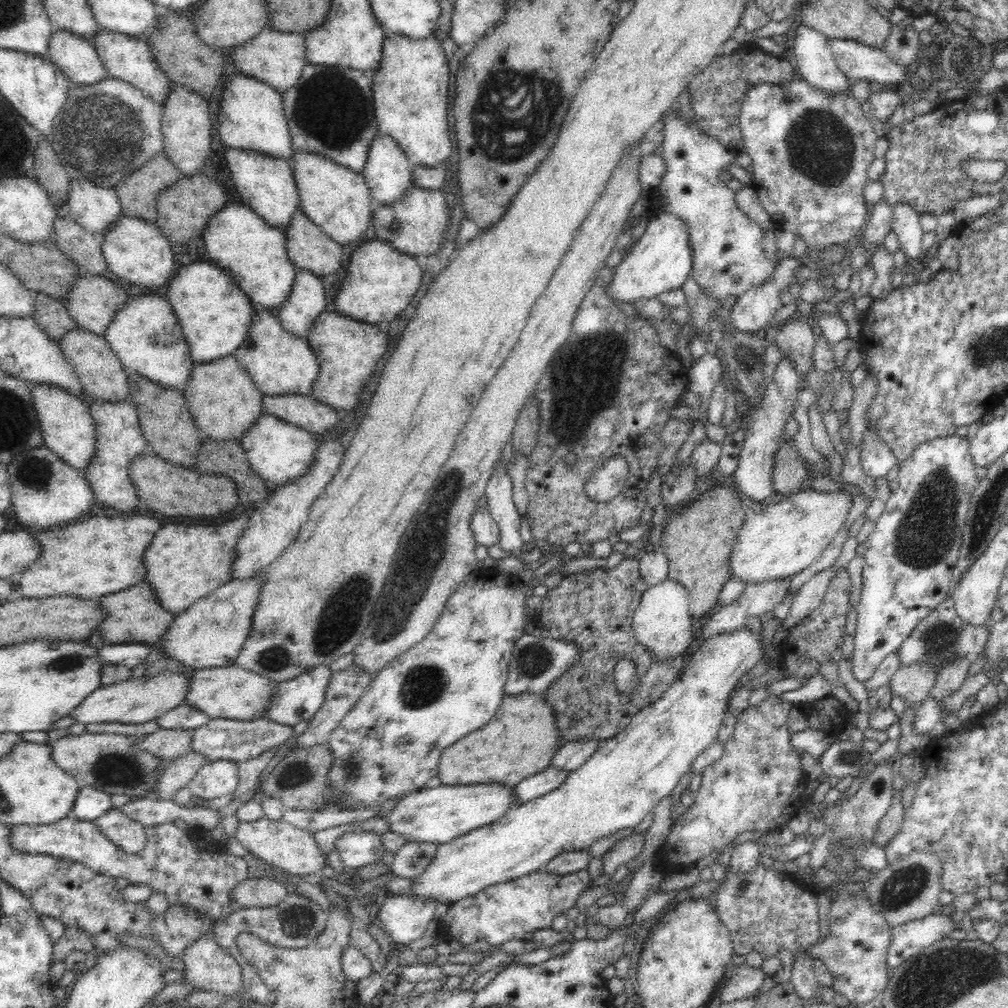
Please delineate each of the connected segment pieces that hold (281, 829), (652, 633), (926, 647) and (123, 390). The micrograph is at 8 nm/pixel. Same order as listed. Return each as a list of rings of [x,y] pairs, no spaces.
[[[266,817],[252,822],[238,821],[234,833],[236,843],[240,843],[251,856],[258,857],[274,867],[290,874],[317,874],[324,868],[324,856],[314,841],[313,833],[300,830],[289,822],[270,820]]]
[[[670,578],[654,584],[654,586],[647,586],[647,589],[642,592],[640,602],[638,602],[632,616],[631,627],[638,642],[649,648],[658,660],[682,656],[693,638],[689,606],[690,599],[687,588]]]
[[[946,596],[934,610],[930,610],[926,618],[915,626],[896,651],[896,655],[900,659],[900,666],[926,663],[938,674],[943,664],[949,663],[952,659],[970,655],[978,656],[985,651],[989,642],[991,624],[966,623],[956,614],[954,599],[951,596]]]
[[[77,326],[73,331],[64,334],[57,343],[66,362],[79,376],[85,399],[113,403],[129,400],[129,374],[122,368],[119,358],[104,336],[85,331]]]

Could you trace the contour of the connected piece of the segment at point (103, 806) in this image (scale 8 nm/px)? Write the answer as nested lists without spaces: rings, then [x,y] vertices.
[[[86,785],[78,788],[76,800],[74,800],[67,816],[94,821],[95,818],[106,814],[110,810],[110,806],[112,806],[110,793]]]

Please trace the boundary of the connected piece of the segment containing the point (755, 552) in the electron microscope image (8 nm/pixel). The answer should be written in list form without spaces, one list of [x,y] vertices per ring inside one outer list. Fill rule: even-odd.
[[[847,487],[840,492],[828,492],[828,494],[804,489],[798,494],[792,493],[787,498],[772,500],[767,504],[754,503],[742,492],[739,493],[739,497],[745,514],[744,522],[742,522],[742,526],[736,535],[736,542],[732,546],[727,573],[731,575],[731,580],[740,580],[746,585],[760,582],[778,582],[778,580],[792,578],[798,572],[806,570],[819,558],[822,551],[838,534],[838,530],[842,528],[853,504],[852,492]]]

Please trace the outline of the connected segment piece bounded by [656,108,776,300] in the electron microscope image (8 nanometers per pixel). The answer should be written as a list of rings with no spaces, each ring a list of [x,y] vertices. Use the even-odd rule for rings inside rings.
[[[670,108],[662,120],[663,139],[661,146],[656,149],[664,159],[666,172],[662,174],[658,182],[658,210],[660,213],[670,213],[682,219],[687,226],[690,249],[692,249],[692,270],[690,274],[700,287],[702,293],[706,293],[712,299],[728,298],[734,296],[738,298],[746,290],[764,284],[773,279],[776,262],[768,259],[762,247],[764,230],[762,226],[756,224],[748,218],[736,202],[736,193],[728,187],[726,181],[720,180],[720,172],[728,169],[736,163],[736,155],[729,151],[723,144],[715,138],[708,136],[696,122],[690,122],[679,114],[678,109]]]

